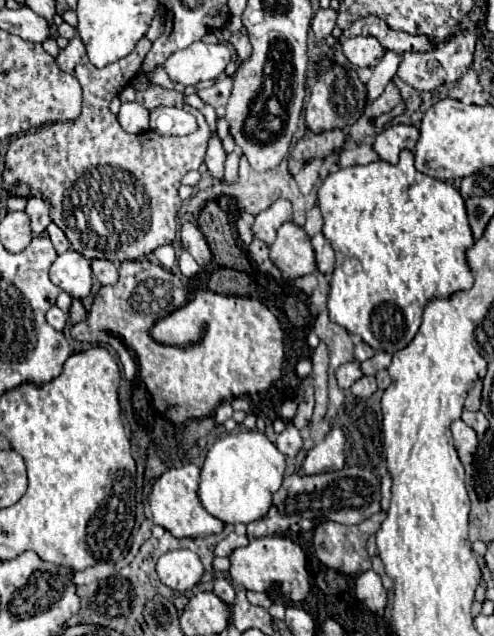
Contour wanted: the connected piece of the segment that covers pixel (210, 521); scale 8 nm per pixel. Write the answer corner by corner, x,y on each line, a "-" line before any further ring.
186,464
182,468
172,468
168,472
164,472
152,486
152,494
150,494
150,512
156,524
160,524
162,528
166,528
174,538
206,538
212,534
220,534
224,528
224,522
210,516
204,508
202,502
198,500
198,472
200,468
194,464

